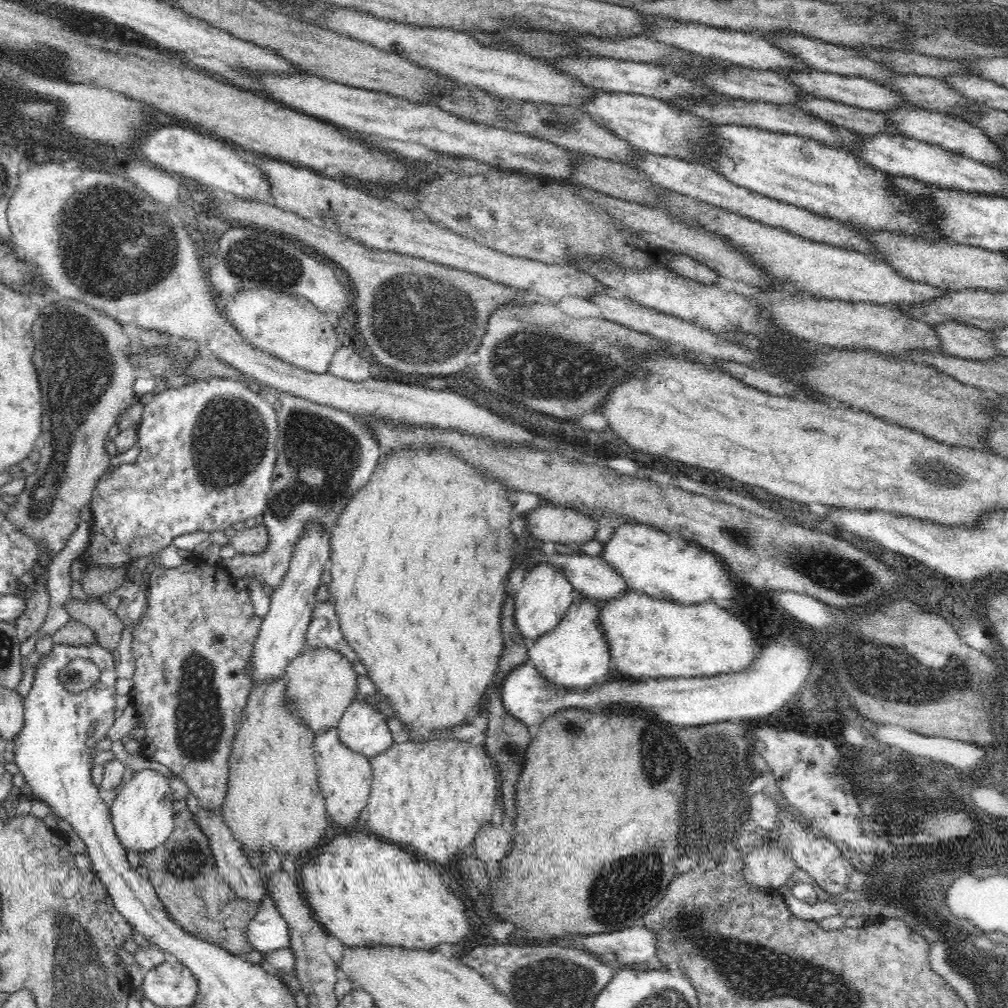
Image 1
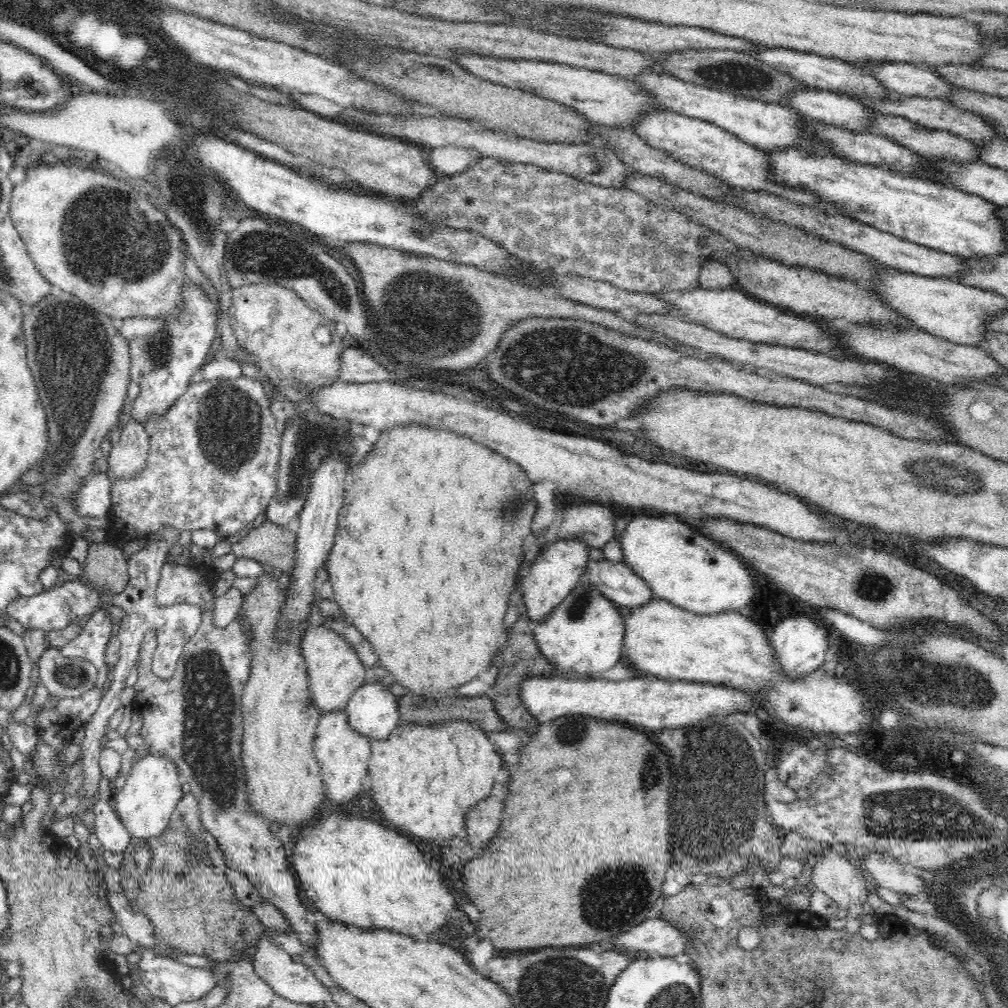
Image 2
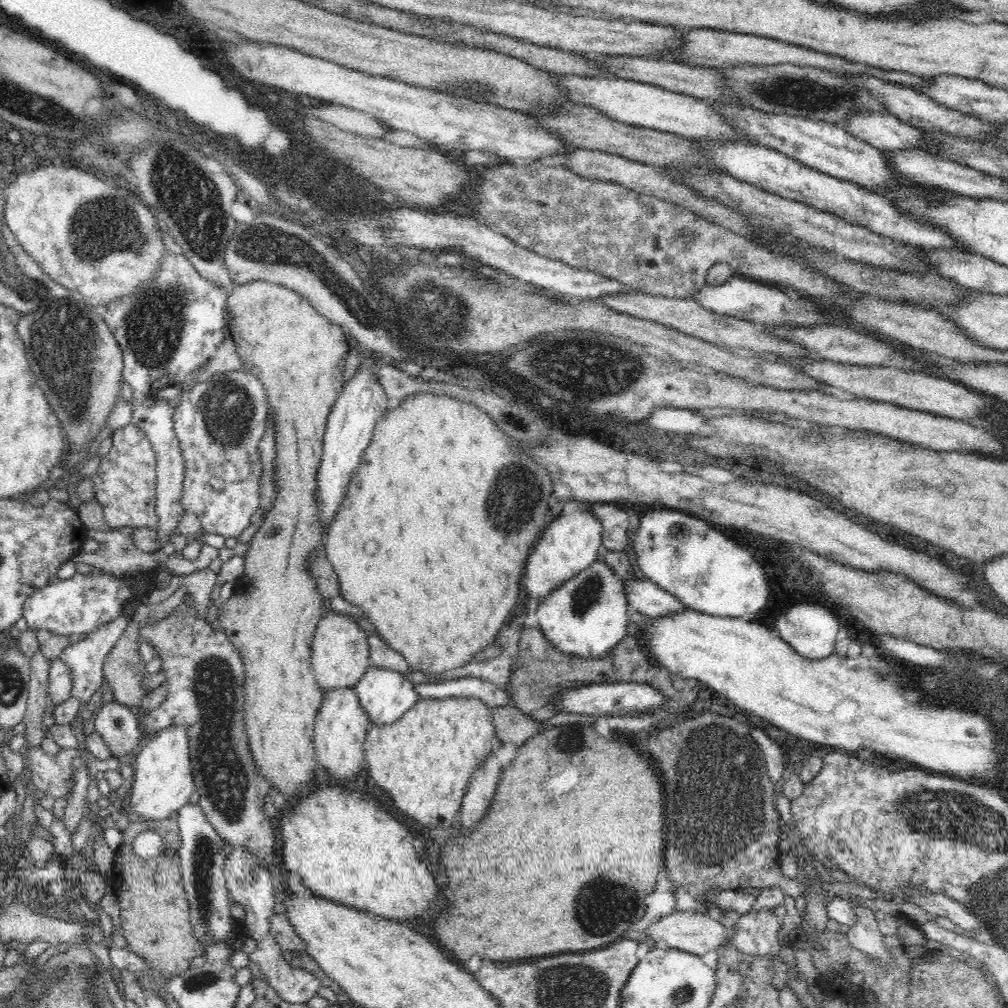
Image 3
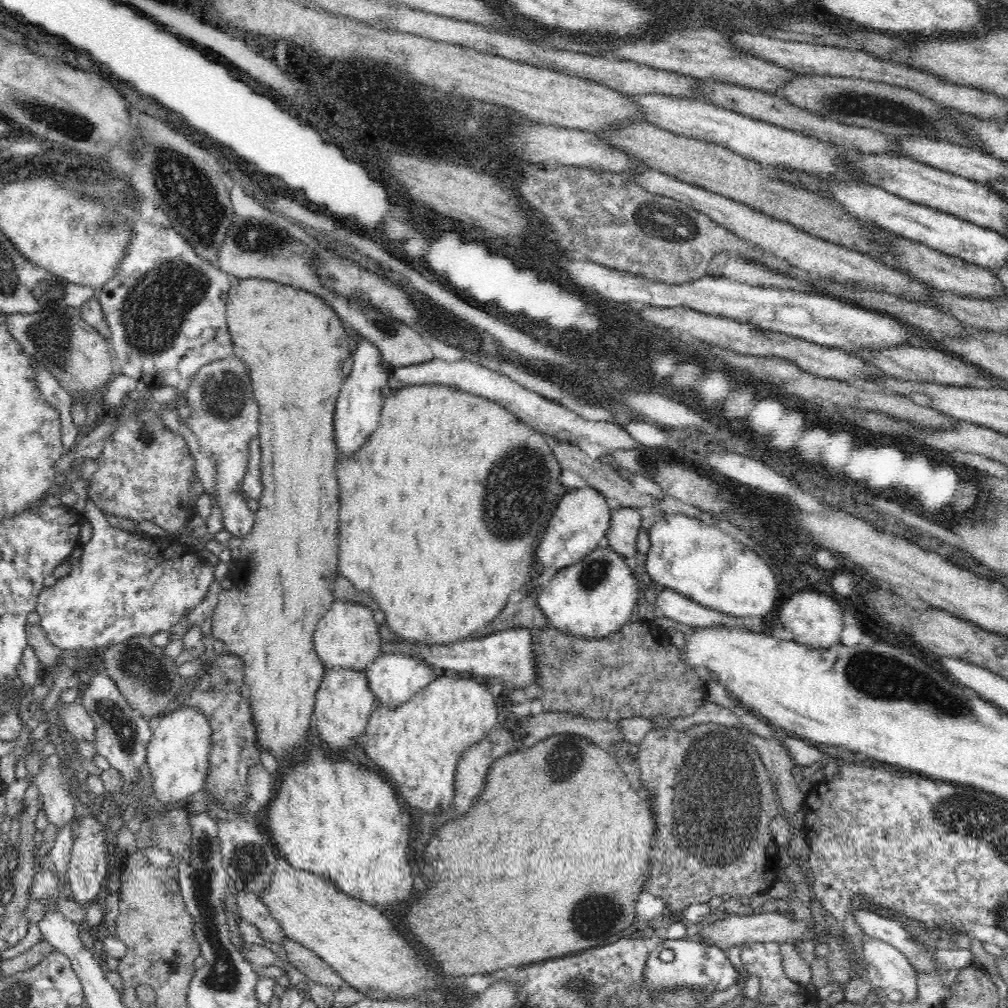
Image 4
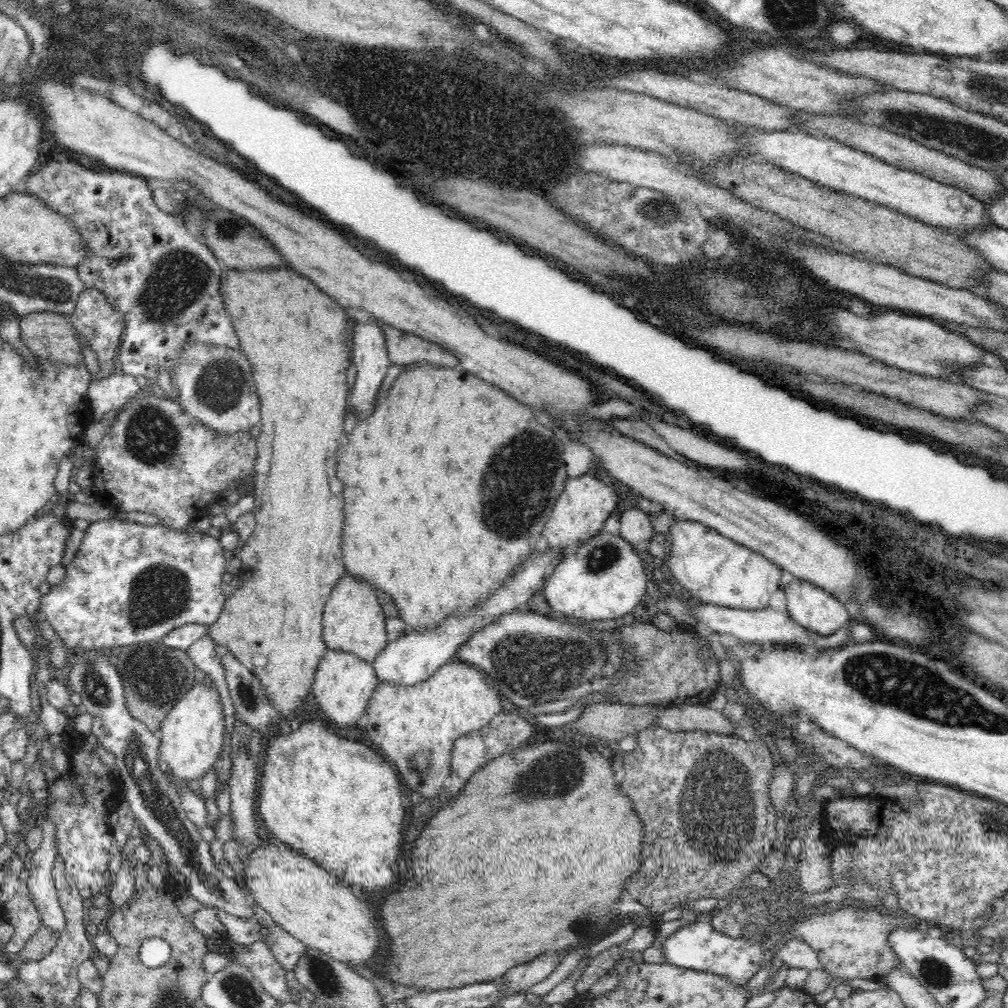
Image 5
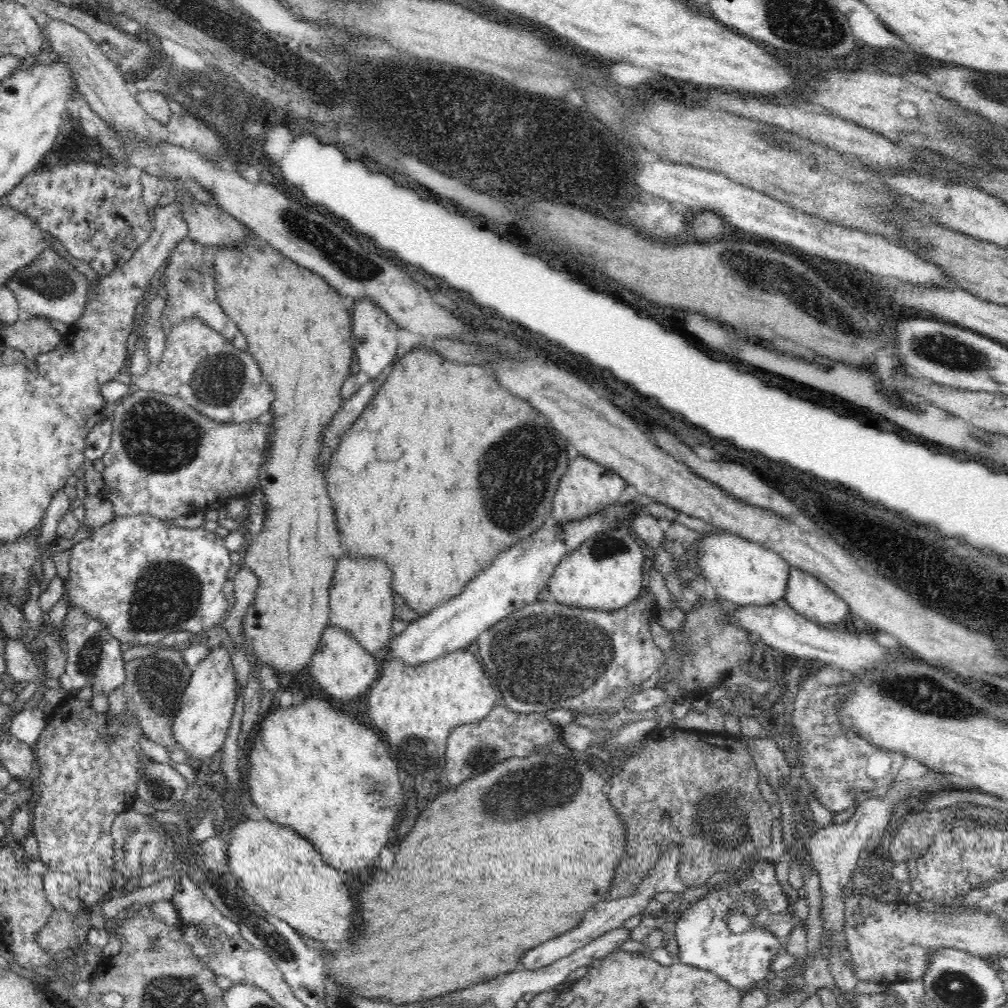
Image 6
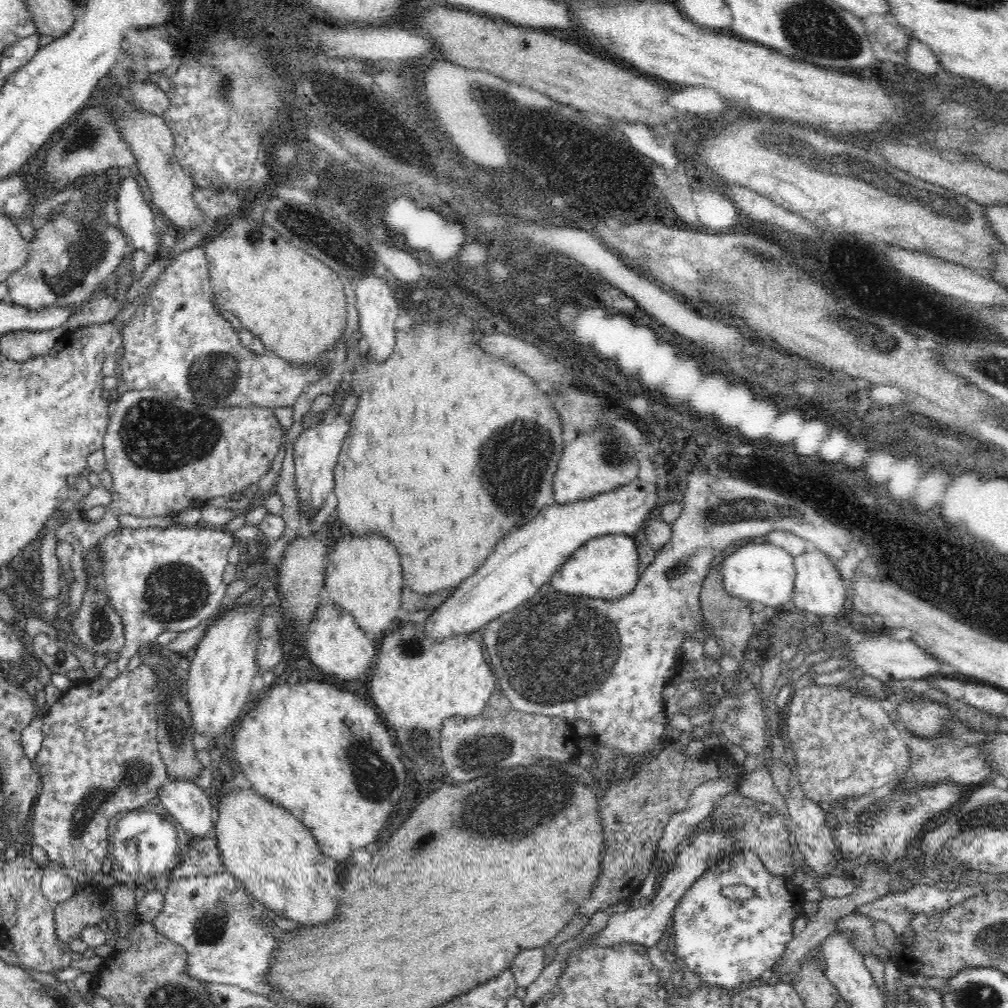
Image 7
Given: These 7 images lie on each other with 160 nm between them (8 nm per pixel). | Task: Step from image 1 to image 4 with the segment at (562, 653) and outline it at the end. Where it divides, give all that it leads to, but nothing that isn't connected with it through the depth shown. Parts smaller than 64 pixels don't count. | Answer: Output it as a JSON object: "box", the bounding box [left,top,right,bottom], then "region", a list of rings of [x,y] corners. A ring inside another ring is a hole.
{"box":[537,546,639,639],"region":[[[610,546],[604,549],[596,548],[584,560],[557,571],[547,588],[537,588],[537,605],[549,620],[550,627],[564,634],[588,639],[606,638],[629,623],[634,606],[637,605],[639,582],[633,572],[632,560],[618,555]]]}

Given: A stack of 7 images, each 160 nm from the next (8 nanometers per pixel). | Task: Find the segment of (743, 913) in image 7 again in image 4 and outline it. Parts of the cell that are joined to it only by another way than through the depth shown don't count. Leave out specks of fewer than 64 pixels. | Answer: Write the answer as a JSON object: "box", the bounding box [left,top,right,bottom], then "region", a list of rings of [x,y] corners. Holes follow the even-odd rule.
{"box":[641,937,746,1000],"region":[[[697,937],[694,939],[678,939],[665,941],[658,945],[648,955],[645,966],[645,974],[641,989],[644,999],[655,1000],[655,997],[663,991],[674,991],[690,989],[692,991],[704,991],[706,995],[712,995],[718,991],[727,990],[730,986],[734,986],[738,981],[742,980],[746,975],[741,976],[726,955],[724,948],[720,948],[715,944],[707,944],[700,942]],[[669,948],[674,951],[674,959],[671,962],[663,962],[660,960],[660,952]]]}

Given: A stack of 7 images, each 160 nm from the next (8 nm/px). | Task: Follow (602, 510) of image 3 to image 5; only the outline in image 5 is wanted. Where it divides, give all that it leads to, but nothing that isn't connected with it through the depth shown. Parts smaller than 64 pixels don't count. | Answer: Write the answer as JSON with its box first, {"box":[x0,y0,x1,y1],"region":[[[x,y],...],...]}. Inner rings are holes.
{"box":[620,509,655,553],"region":[[[642,509],[626,510],[620,516],[620,537],[628,541],[636,553],[648,550],[655,531],[651,516]]]}

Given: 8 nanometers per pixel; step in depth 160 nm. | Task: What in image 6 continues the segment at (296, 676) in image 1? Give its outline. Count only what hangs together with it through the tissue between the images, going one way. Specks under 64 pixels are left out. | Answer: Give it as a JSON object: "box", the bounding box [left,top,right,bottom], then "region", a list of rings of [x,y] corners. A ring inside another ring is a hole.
{"box":[329,559,394,655],"region":[[[340,559],[329,593],[329,625],[339,626],[356,638],[370,655],[380,652],[390,640],[394,618],[392,571],[380,559]]]}

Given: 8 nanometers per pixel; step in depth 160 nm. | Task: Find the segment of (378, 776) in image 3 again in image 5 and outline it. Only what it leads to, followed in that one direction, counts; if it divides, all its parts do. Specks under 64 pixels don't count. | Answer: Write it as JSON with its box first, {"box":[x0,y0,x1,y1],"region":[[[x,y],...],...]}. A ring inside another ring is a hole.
{"box":[363,660,504,798],"region":[[[452,660],[440,666],[428,680],[418,682],[414,686],[379,683],[367,706],[368,724],[363,727],[368,734],[370,747],[380,750],[384,756],[390,756],[388,760],[394,760],[392,764],[398,768],[402,782],[410,790],[418,790],[424,798],[436,798],[444,786],[444,780],[450,774],[454,742],[464,734],[483,729],[496,714],[502,713],[504,710],[500,701],[500,695],[488,684],[480,669]]]}

